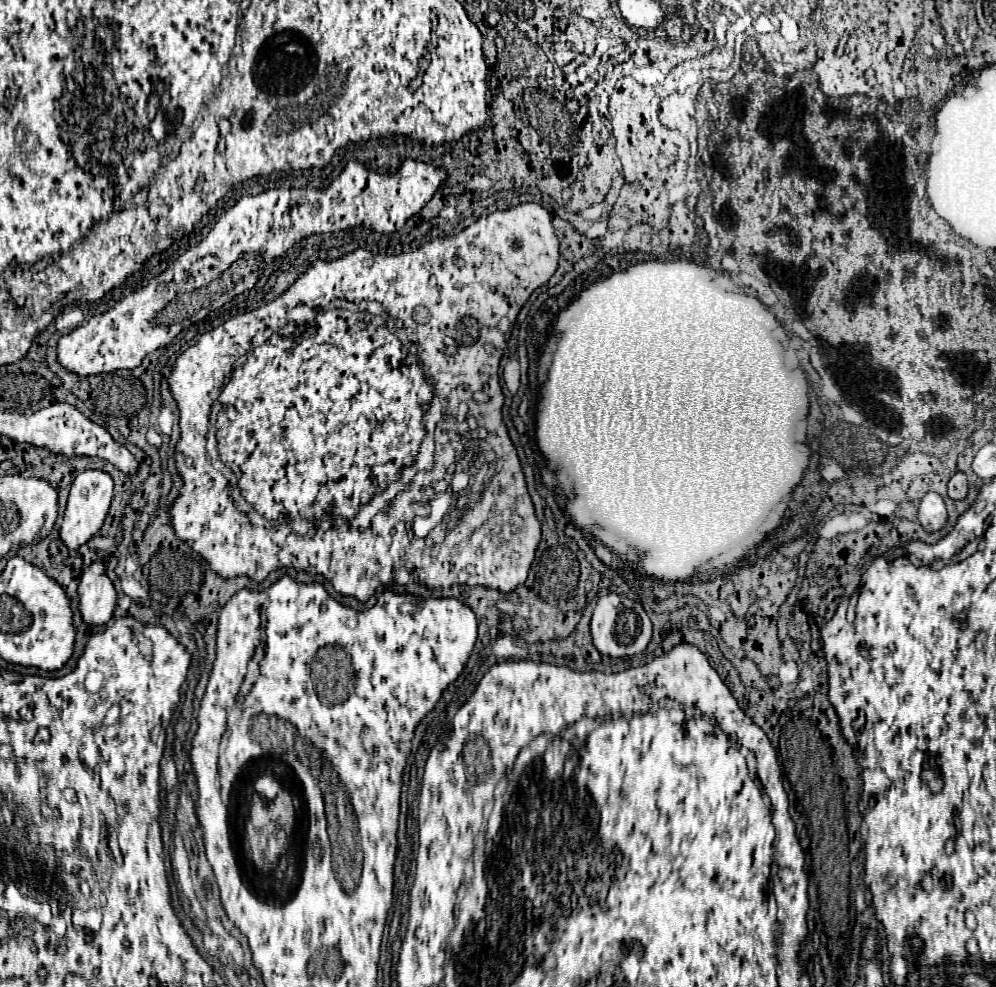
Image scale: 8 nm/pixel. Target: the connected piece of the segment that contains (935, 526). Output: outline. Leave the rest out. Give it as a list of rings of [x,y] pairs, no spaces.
[[[926,493],[918,505],[918,523],[926,531],[938,531],[946,525],[946,507],[938,493]]]

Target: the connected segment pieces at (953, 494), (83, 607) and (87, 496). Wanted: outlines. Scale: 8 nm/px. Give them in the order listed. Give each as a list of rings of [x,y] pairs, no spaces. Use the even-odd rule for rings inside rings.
[[[956,473],[950,481],[948,481],[948,497],[950,499],[964,499],[968,491],[968,479],[964,473]]]
[[[92,563],[80,577],[78,609],[86,625],[106,625],[116,607],[116,591],[102,563]]]
[[[82,471],[72,487],[70,487],[70,495],[68,495],[68,505],[64,511],[64,521],[60,527],[60,539],[68,549],[78,549],[80,545],[84,545],[90,537],[94,537],[102,523],[104,517],[108,513],[112,501],[112,477],[106,475],[104,471]]]

